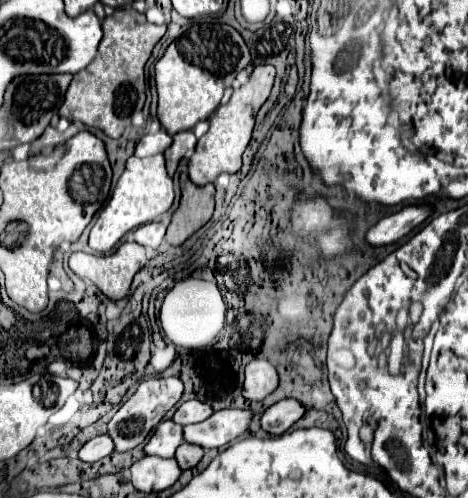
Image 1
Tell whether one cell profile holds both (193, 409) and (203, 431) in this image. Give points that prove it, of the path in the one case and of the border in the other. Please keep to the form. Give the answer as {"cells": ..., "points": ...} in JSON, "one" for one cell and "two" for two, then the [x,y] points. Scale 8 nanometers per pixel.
{"cells":"two","points":[[183,427],[190,424],[197,424],[198,422],[206,421],[215,411]]}

